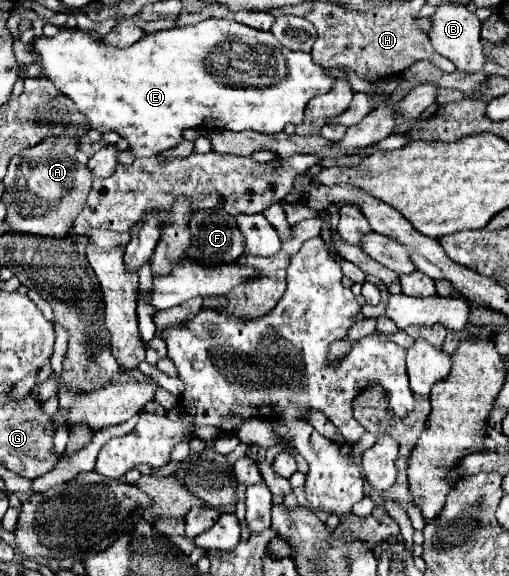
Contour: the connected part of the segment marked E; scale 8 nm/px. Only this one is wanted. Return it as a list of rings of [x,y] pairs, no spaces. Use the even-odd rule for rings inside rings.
[[[210,17],[196,25],[156,31],[124,49],[106,45],[102,39],[92,37],[92,31],[60,27],[56,37],[36,37],[30,53],[36,57],[44,77],[88,115],[92,129],[102,133],[118,131],[130,141],[130,149],[136,157],[150,157],[174,149],[182,141],[182,131],[188,127],[280,133],[288,123],[300,125],[304,121],[306,103],[332,87],[332,77],[328,77],[320,65],[314,65],[310,53],[288,51],[270,31],[258,31],[220,17]],[[228,37],[230,47],[220,47],[220,41],[228,41]],[[258,65],[270,65],[268,77],[258,73]]]

